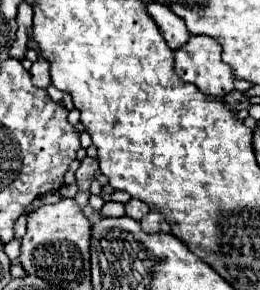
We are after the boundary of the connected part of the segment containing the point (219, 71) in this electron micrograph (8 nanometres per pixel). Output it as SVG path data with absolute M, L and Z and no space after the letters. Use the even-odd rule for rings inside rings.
M191 34L189 40L179 50L173 50L173 56L175 56L177 76L185 82L195 84L201 92L207 92L211 96L223 96L233 90L233 82L235 82L233 72L227 64L223 64L221 46L213 38L207 38L203 34L197 34L197 36Z

